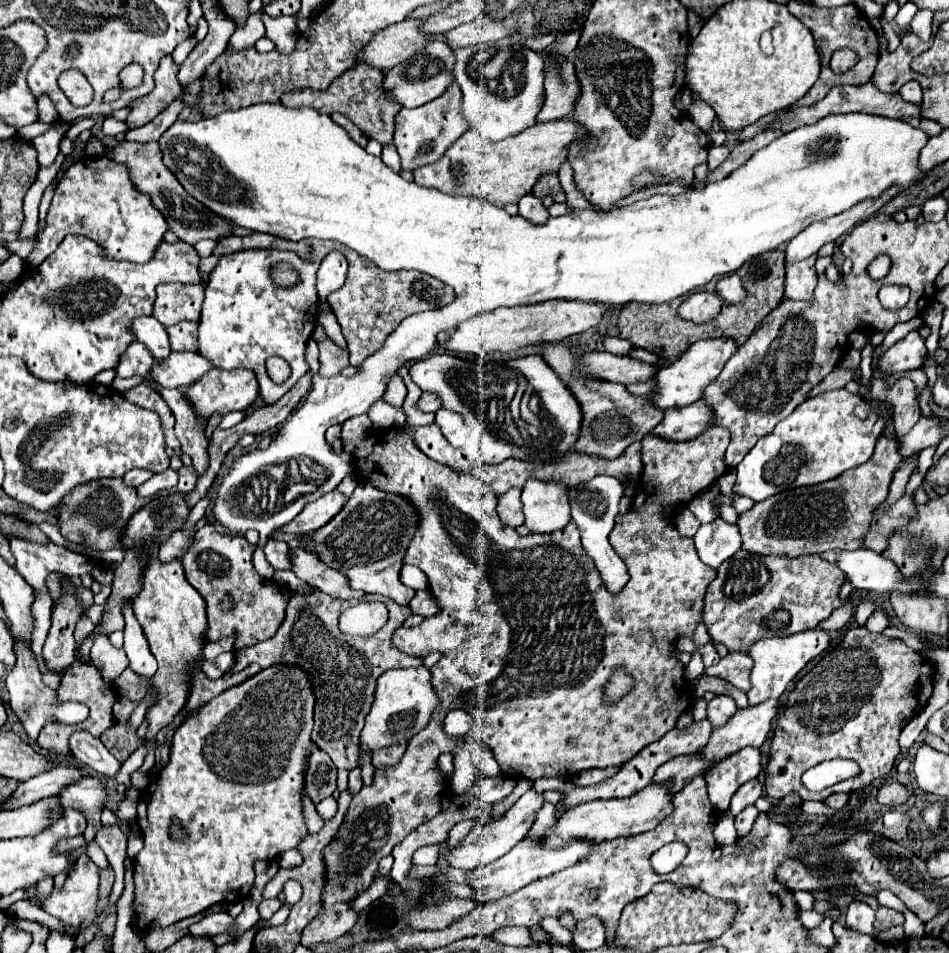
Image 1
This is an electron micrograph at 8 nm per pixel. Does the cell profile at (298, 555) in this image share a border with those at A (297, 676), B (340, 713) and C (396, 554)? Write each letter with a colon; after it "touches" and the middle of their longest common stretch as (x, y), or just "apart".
A: apart
B: touches (337, 598)
C: touches (333, 569)

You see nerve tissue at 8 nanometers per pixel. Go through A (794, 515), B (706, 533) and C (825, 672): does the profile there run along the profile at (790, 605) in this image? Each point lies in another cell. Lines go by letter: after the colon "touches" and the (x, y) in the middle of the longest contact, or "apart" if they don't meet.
A: touches (778, 555)
B: touches (728, 558)
C: apart

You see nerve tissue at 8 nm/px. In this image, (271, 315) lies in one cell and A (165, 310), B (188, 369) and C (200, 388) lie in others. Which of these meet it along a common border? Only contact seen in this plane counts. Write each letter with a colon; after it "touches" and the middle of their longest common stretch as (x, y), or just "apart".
A: touches (202, 301)
B: touches (206, 357)
C: touches (244, 368)

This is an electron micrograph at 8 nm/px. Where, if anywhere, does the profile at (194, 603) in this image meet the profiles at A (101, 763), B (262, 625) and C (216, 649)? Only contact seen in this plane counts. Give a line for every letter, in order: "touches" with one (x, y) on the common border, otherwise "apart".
A: touches (118, 769)
B: touches (200, 596)
C: touches (201, 651)

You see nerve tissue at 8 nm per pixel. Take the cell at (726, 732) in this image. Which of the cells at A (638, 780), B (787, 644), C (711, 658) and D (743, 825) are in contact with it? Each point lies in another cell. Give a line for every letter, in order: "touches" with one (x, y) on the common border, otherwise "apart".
A: touches (708, 741)
B: touches (764, 700)
C: apart
D: apart

